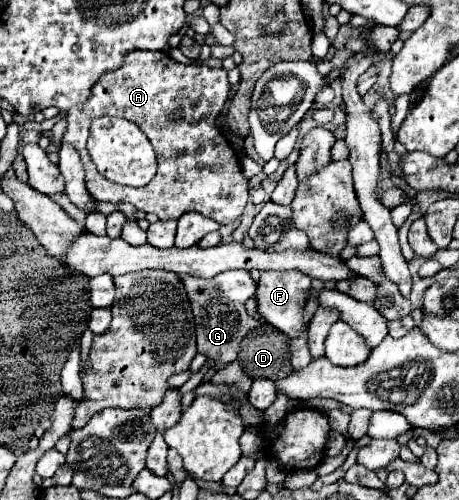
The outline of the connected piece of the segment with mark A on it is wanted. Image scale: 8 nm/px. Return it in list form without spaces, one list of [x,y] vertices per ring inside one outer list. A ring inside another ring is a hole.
[[[133,51],[125,57],[125,63],[121,69],[101,77],[101,81],[93,87],[93,95],[83,105],[83,109],[69,111],[67,131],[61,139],[61,143],[73,145],[75,151],[81,155],[81,161],[83,161],[83,167],[87,173],[85,175],[87,189],[97,201],[131,203],[145,213],[155,213],[159,219],[179,219],[187,211],[197,211],[205,217],[215,219],[221,225],[227,225],[227,223],[233,223],[243,213],[247,199],[249,199],[249,179],[243,177],[241,163],[239,163],[235,151],[231,149],[225,135],[217,127],[217,117],[225,109],[229,93],[231,93],[231,85],[229,85],[225,69],[211,69],[207,65],[183,65],[183,63],[173,61],[169,57],[169,53],[165,53],[165,51]],[[103,115],[117,115],[117,117],[125,117],[125,119],[133,121],[153,143],[153,149],[155,149],[157,161],[159,161],[159,169],[149,185],[139,187],[139,189],[115,185],[113,181],[101,177],[99,171],[95,169],[85,143],[89,137],[91,119],[103,117]]]

